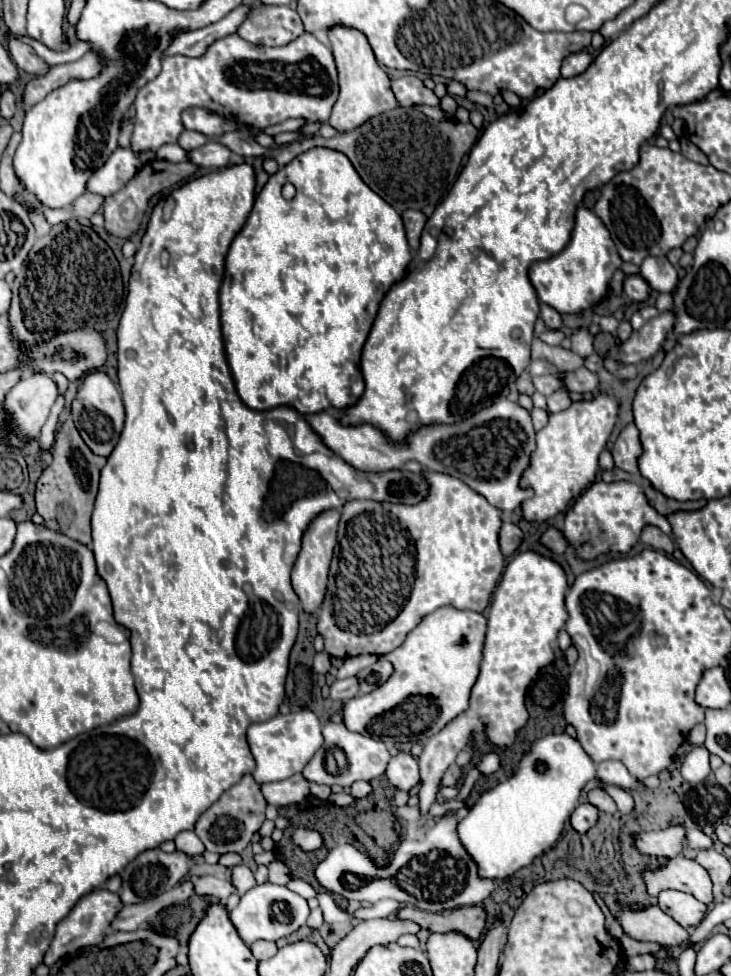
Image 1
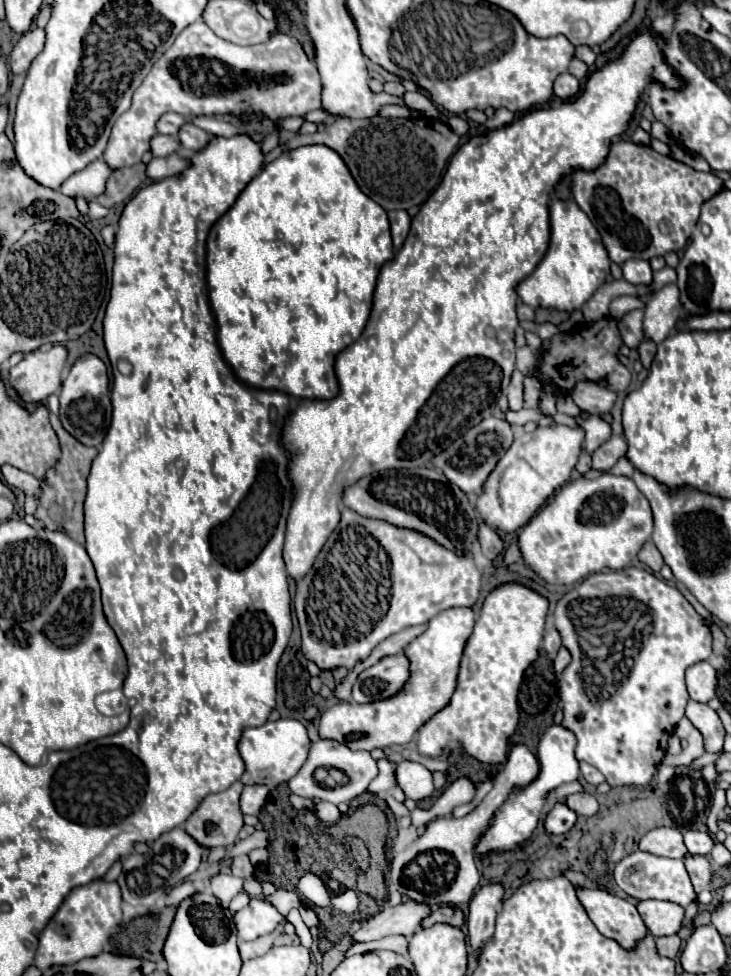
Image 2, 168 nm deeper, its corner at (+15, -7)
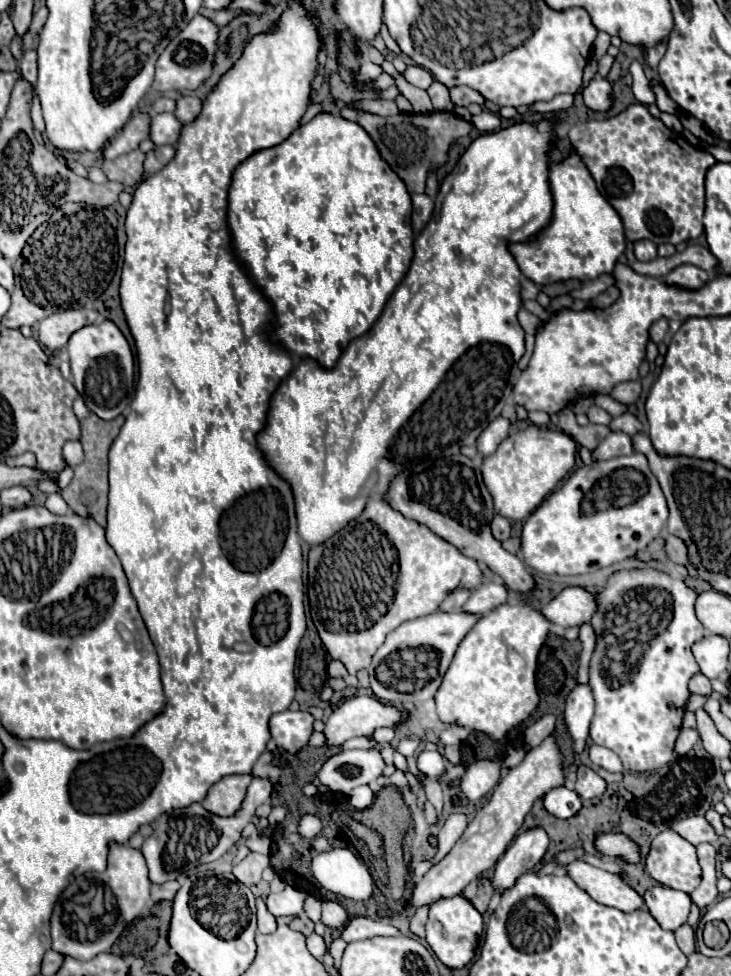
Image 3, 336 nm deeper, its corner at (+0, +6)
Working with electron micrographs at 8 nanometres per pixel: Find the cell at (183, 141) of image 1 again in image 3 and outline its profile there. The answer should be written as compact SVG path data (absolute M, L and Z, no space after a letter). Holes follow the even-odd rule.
M155 114L151 122L151 140L161 146L161 144L171 144L175 146L179 142L179 132L181 132L181 122L173 114Z

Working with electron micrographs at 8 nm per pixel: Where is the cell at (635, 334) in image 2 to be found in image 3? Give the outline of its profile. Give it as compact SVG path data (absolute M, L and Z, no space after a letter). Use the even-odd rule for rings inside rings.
M659 318L659 320L655 320L655 322L651 324L651 328L649 328L649 336L651 336L651 340L653 340L655 344L659 344L659 342L665 338L667 332L669 332L667 318Z

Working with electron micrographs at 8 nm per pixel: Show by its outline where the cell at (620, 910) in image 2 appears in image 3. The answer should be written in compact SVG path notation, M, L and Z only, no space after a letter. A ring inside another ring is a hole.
M575 860L567 866L567 874L583 888L595 902L617 908L621 912L635 912L643 906L643 896L637 894L621 876L595 868L587 862Z

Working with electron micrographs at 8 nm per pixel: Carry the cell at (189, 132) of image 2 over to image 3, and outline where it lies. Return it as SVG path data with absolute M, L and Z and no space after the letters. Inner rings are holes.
M181 96L177 98L177 110L175 116L181 120L181 124L191 124L203 110L203 102L197 96Z

